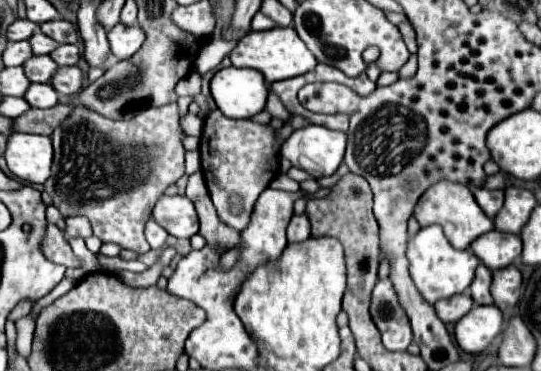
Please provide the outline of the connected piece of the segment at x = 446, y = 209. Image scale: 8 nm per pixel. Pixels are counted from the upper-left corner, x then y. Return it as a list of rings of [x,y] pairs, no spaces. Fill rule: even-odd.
[[[441,180],[439,184],[433,184],[417,202],[415,206],[415,214],[417,222],[421,226],[431,226],[431,224],[439,224],[445,232],[445,236],[449,238],[449,242],[459,248],[459,250],[467,250],[479,236],[483,236],[485,232],[491,232],[493,220],[479,208],[479,204],[473,198],[473,192],[463,186],[463,184],[453,184],[447,180]]]

